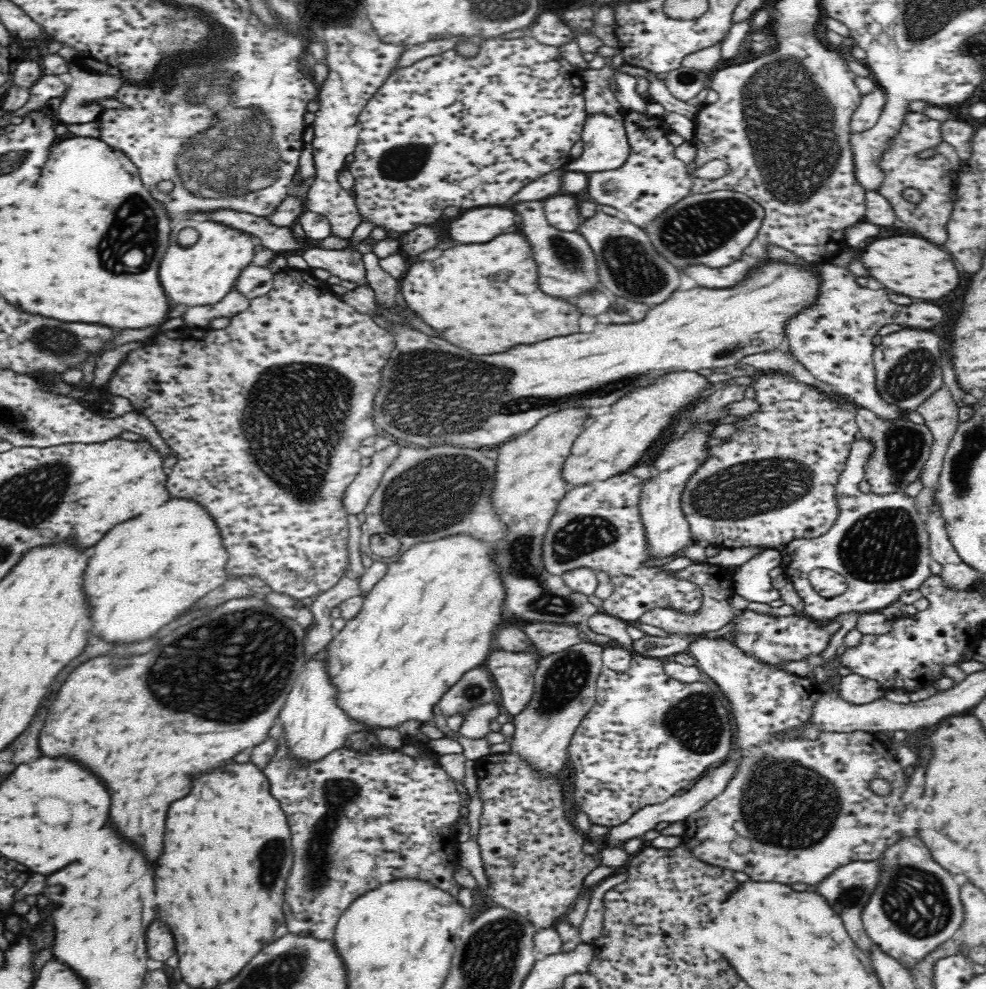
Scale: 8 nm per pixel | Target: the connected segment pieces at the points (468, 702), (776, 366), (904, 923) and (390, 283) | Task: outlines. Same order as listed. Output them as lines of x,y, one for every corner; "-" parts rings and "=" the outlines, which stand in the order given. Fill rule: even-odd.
485,665
471,668
455,685
446,688
439,700
440,711
448,717
488,702
496,696
494,685
=
783,344
770,352
762,352
748,356
741,361
743,365
756,366
764,372
782,372
794,375
805,384
824,386
821,380
814,377
810,370
788,350
789,346
=
920,836
903,837
884,852
882,860
884,874
882,874
880,886
876,886
874,894
870,896
868,904
862,911
862,922
864,922
864,928
868,932
867,936
872,940
873,945
878,946
884,954
911,971
930,952
953,939
958,928
962,926
964,906
960,900
960,886
956,884
954,874
948,872
946,868
942,868
934,860
930,848
924,844
924,840
-
898,870
902,870
900,880
896,876
=
372,251
363,254
367,284
373,288
378,303
389,307
392,299
399,297
399,281
392,278
379,263
380,257

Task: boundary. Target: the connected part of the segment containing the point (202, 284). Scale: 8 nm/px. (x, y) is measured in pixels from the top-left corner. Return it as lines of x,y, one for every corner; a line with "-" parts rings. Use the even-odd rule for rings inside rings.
196,217
172,222
172,234
170,234
170,246
164,254
162,266
160,266
160,280
164,290
170,294
170,298
176,304
190,304
190,306
202,306
203,304
216,304
224,298
236,285
242,270
252,263
256,254
258,238
254,235
236,229
230,225
200,218
204,222
196,222
-
182,228
196,228
200,232
200,240
194,246
180,246
178,244
178,230

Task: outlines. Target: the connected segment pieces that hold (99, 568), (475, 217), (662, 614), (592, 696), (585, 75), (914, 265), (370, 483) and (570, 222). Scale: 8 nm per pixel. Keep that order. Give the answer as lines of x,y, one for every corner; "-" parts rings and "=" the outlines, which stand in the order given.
170,497
162,506
152,507
152,510
148,510
146,514
142,516
134,516
132,520
126,520
124,524
118,524
114,528
110,528
110,532
106,532
106,536
102,540
96,542
94,546
94,556
88,564
88,570
86,570
86,582
84,582
84,588
86,588
86,594
90,596
92,604
94,604
94,614
92,614
92,620
94,620
94,634
102,634
106,640
110,642
134,642
134,640
142,640
142,638
148,638
152,634
156,634
162,626
166,626
168,622
172,622
180,612
184,612
186,608
190,608
193,602
205,597
215,588
218,588
226,582
228,574
226,572
226,562
228,562
228,553
226,547
222,542
222,535
220,535
220,529
216,525
212,513
208,512
206,507
202,507
196,499
190,497
=
474,208
446,226
446,238
458,244
484,244
510,232
516,214
504,208
=
696,563
688,566
688,568
683,568
679,571
669,571
669,576
672,576
676,580
686,580
695,584
702,592
702,602
700,603
700,608
698,611
691,613
686,613
682,611
674,610
674,607
658,607
652,609
651,611
645,612
643,616
639,619
639,622
644,624
652,624
652,626
658,626
658,628
663,628
670,632
670,634
680,634
687,635
688,633
707,633
707,632
716,632
716,630
722,630
730,620
734,619
738,612
730,606
730,599
735,595
735,589
733,588
733,577
732,572
729,571
729,568
722,567
718,564
710,563
=
583,642
560,652
535,658
534,696
518,716
512,717
516,726
509,740
514,753
520,753
536,769
556,773
568,760
568,746
573,734
596,702
598,676
604,669
600,643
=
585,67
579,70
584,81
584,98
586,114
606,113
612,115
616,120
621,120
621,104
618,97
608,89
606,80
614,77
612,69
592,69
=
890,236
876,240
862,254
862,262
870,270
871,276
882,282
888,290
920,301
948,296
960,284
960,270
956,268
950,252
918,236
=
392,441
389,447
382,452
376,452
368,466
360,469
356,478
348,486
344,494
344,507
348,514
360,514
366,508
372,494
378,488
384,472
398,457
402,444
=
552,195
544,199
545,217
548,223
561,231
572,232
578,230
583,222
579,213
578,204
583,200
583,196

